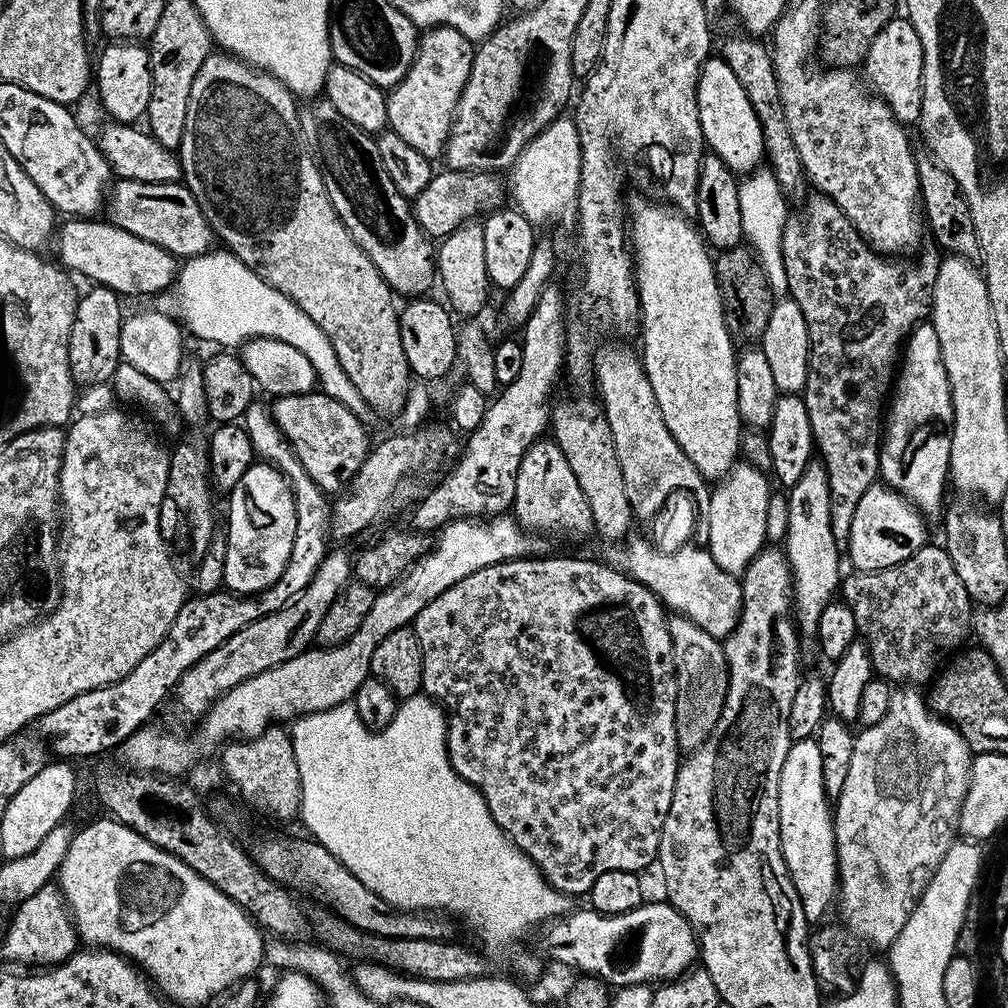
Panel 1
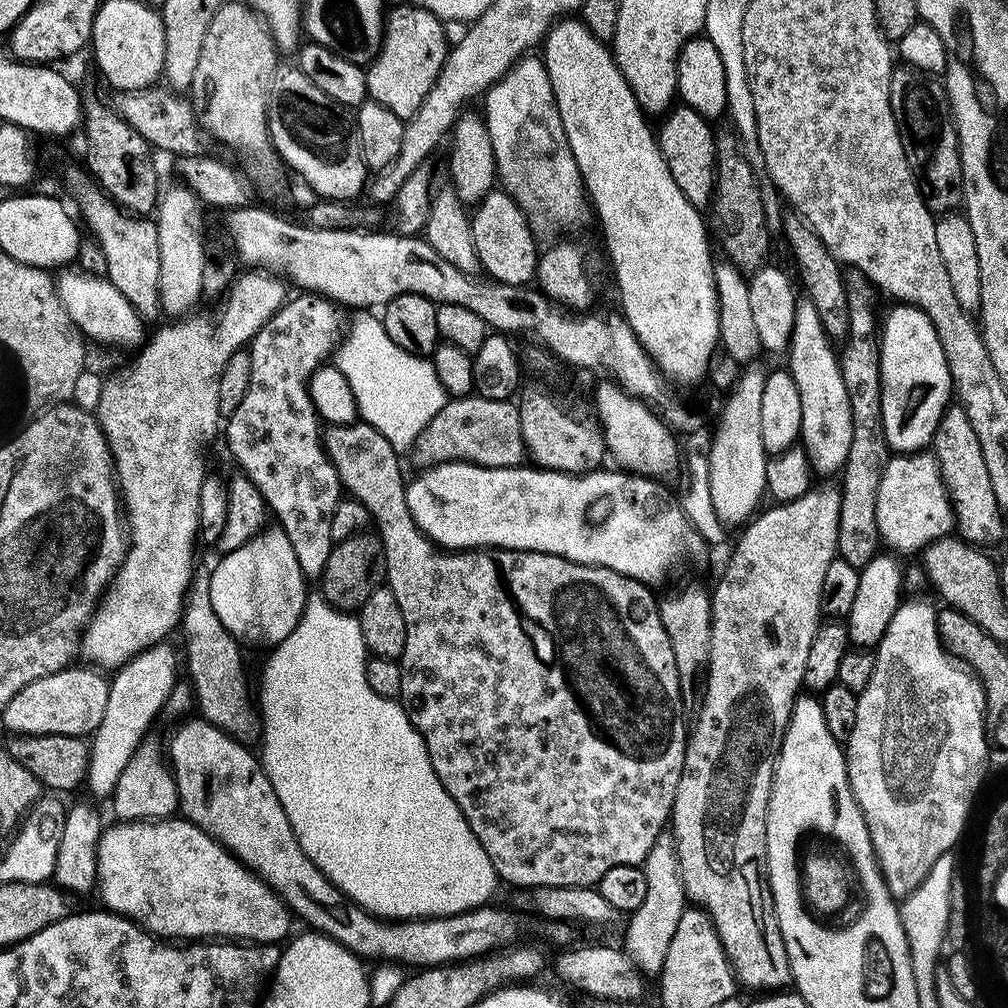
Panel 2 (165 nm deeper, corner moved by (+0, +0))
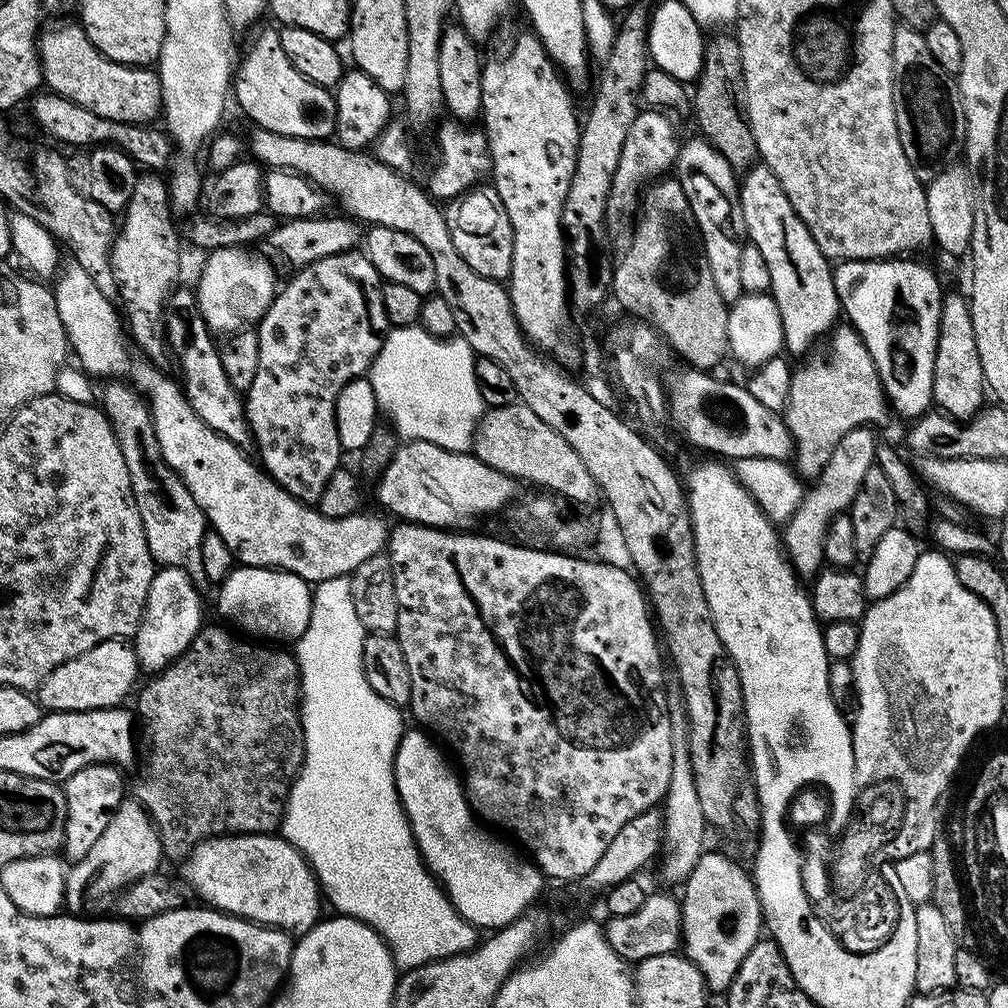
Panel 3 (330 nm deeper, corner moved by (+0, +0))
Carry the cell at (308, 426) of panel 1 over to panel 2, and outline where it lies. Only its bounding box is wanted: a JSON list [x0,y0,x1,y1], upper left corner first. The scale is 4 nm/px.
[323,422,686,890]

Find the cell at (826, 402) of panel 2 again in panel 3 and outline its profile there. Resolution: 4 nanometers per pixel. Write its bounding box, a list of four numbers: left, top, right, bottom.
[738,162,841,353]

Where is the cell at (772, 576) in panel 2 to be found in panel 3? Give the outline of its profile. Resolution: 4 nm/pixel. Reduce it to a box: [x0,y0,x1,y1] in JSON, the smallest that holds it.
[783,426,878,578]

